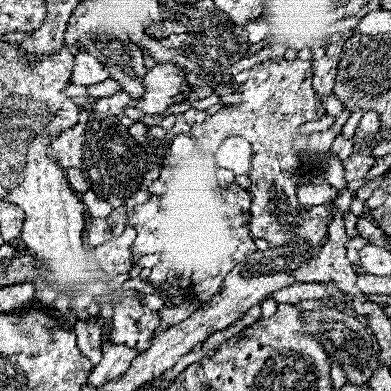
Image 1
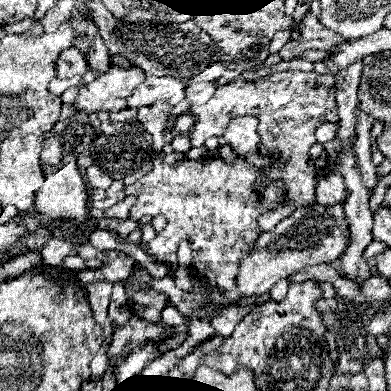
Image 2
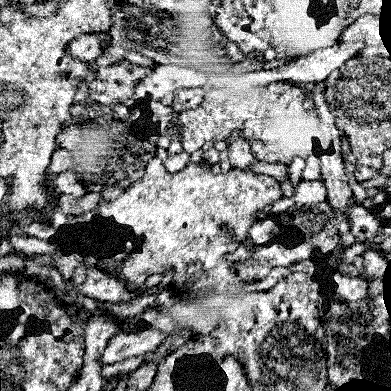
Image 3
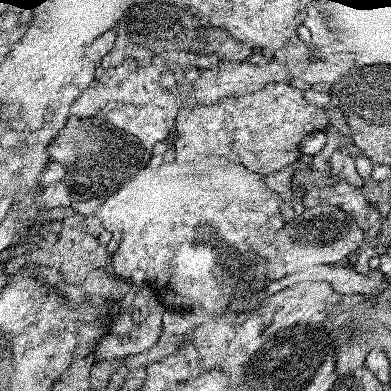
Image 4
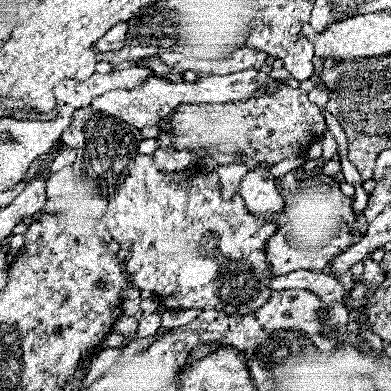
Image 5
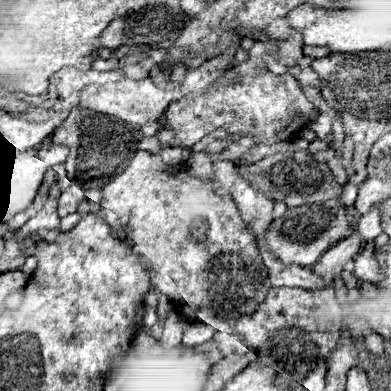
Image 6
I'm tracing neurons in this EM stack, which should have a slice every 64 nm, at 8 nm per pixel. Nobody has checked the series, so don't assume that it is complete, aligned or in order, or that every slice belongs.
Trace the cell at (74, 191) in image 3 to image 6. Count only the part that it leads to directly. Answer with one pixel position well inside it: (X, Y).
(70, 200)

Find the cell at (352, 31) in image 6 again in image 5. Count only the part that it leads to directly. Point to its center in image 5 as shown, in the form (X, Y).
(373, 34)

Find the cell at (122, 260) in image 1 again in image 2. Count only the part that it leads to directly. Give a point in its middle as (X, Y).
(121, 212)

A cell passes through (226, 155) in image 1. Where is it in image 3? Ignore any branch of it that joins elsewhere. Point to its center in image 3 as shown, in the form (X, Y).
(240, 152)

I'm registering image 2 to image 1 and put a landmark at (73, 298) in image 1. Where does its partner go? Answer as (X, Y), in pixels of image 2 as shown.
(85, 267)

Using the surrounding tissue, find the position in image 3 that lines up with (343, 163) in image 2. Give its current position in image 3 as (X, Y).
(326, 171)

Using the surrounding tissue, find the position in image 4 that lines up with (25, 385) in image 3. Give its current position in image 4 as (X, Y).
(12, 379)

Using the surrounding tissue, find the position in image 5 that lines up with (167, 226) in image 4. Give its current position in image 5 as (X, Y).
(175, 244)

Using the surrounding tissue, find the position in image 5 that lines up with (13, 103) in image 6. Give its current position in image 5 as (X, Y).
(22, 111)

